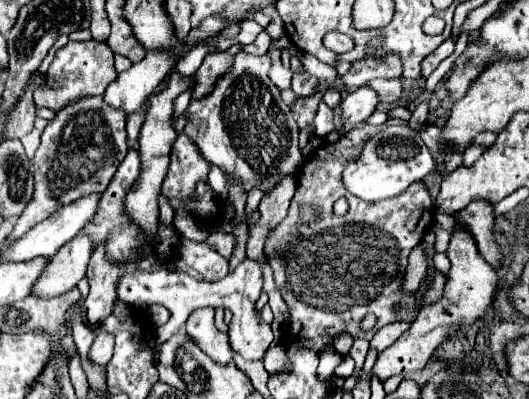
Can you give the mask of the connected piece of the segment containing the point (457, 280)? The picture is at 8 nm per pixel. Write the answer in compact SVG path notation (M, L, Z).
M455 217L455 227L451 233L449 247L447 247L447 257L451 261L451 269L445 275L445 291L441 299L425 305L417 313L417 319L413 321L411 329L405 331L391 347L379 353L377 363L373 367L373 377L377 377L381 383L387 381L389 377L423 369L425 363L431 359L435 347L439 347L439 343L445 339L445 335L451 335L451 331L457 331L461 325L471 325L477 319L483 319L489 303L493 301L497 273L481 257L473 235L463 223L457 221L457 217Z

